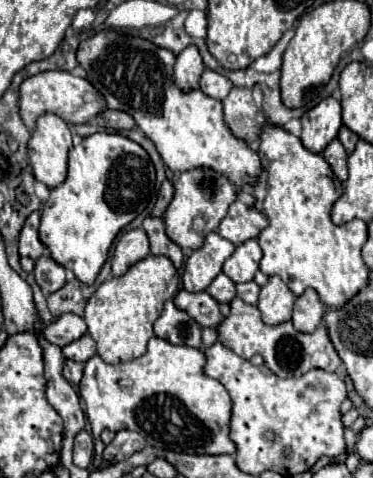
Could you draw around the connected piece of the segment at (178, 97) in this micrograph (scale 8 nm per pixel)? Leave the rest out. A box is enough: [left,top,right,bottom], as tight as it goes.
[77,29,263,189]

